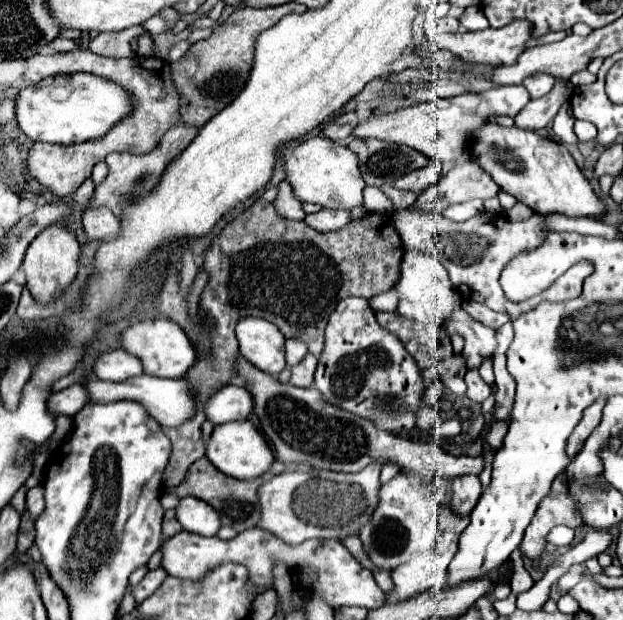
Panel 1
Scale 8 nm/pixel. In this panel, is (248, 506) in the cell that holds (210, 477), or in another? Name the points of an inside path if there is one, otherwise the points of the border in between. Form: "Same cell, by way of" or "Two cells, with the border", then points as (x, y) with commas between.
Same cell, by way of (229, 497)

